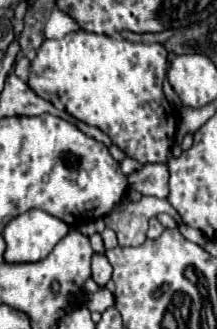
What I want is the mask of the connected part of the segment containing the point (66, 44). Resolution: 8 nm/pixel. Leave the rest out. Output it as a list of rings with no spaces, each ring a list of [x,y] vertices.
[[[77,31],[65,35],[59,41],[55,39],[43,41],[43,45],[37,51],[37,57],[31,61],[27,83],[39,97],[51,101],[57,109],[67,111],[77,121],[99,127],[129,157],[147,165],[147,163],[167,161],[171,145],[175,141],[177,117],[173,107],[163,95],[165,75],[167,75],[167,51],[161,43],[153,43],[153,45],[131,43],[121,37]]]

